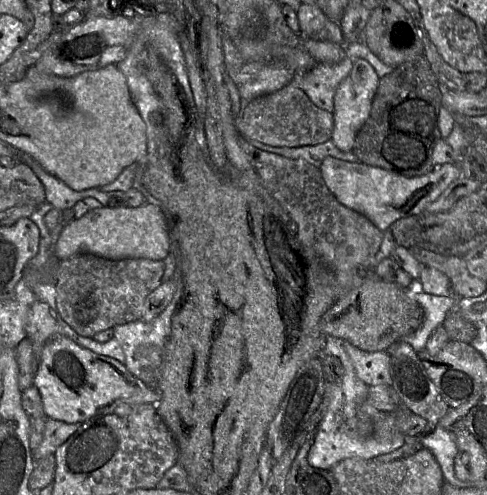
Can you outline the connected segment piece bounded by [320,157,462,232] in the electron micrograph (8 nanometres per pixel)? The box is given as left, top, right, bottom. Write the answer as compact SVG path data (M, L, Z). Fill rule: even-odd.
M326 157L322 161L320 172L328 189L342 205L366 217L382 232L399 219L425 213L430 203L452 182L462 177L458 163L447 163L435 167L426 175L407 178L366 164L350 163L333 157Z

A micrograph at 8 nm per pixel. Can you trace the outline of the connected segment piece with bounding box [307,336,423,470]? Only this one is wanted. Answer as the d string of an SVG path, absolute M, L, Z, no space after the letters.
M326 336L325 346L322 351L322 356L324 355L332 355L339 358L343 365L344 373L340 381L335 381L333 383L325 382L326 392L324 395L324 400L322 399L322 418L314 432L312 444L307 457L308 462L312 467L323 470L331 470L334 465L344 459L371 459L376 456L395 451L402 447L404 443L415 446L415 451L412 454L418 452L416 449L423 449L419 443L414 443L418 437L406 437L396 429L394 413L379 411L374 407L363 403L365 397L368 394L368 386L360 379L358 379L351 358L347 354L341 339Z

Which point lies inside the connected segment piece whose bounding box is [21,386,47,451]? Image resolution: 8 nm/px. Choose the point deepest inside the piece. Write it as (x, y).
(32, 404)

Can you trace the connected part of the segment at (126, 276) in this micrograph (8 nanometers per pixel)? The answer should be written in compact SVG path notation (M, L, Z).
M90 253L59 260L55 270L56 310L78 335L90 338L109 328L140 320L146 298L162 283L164 269L164 260L108 260Z

